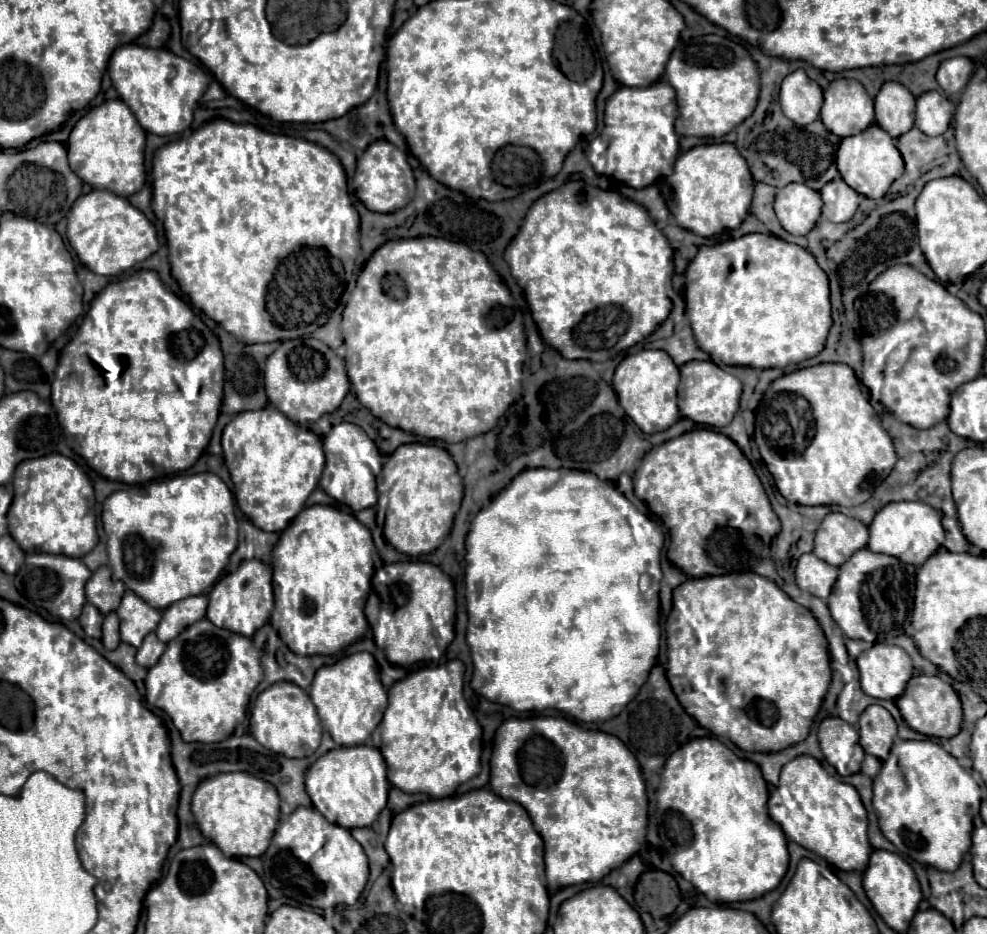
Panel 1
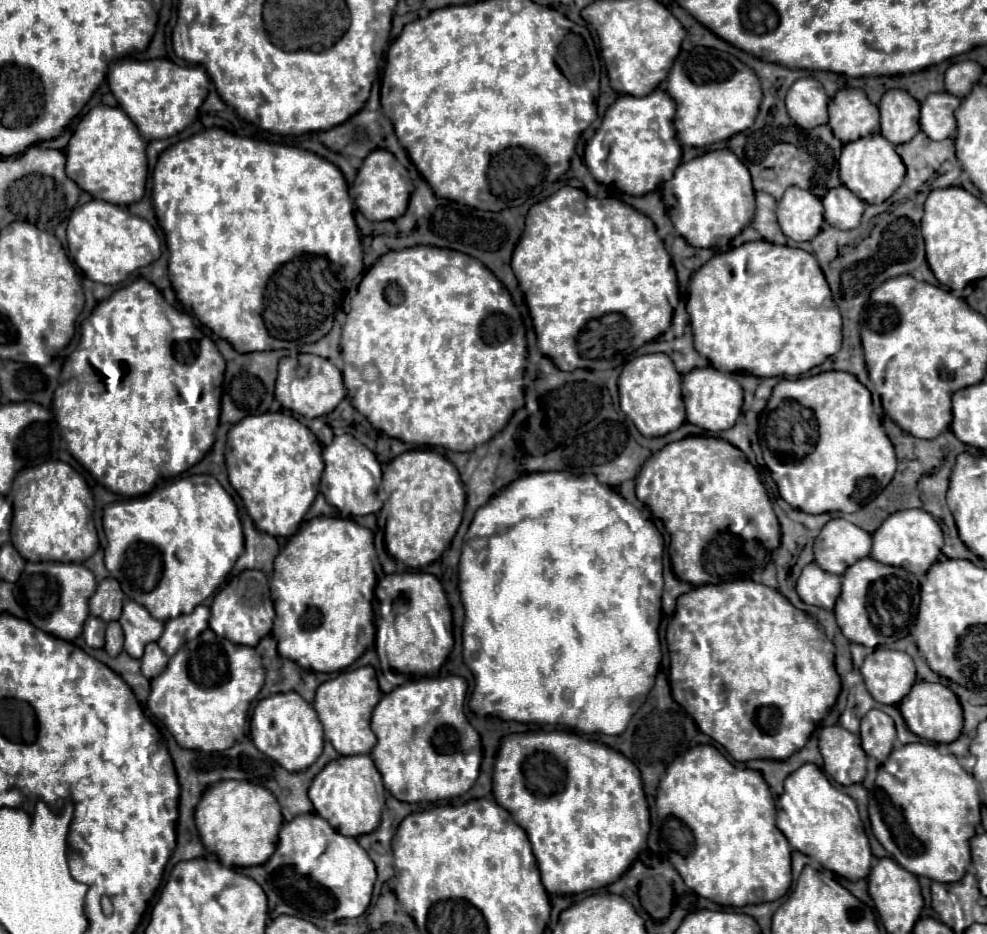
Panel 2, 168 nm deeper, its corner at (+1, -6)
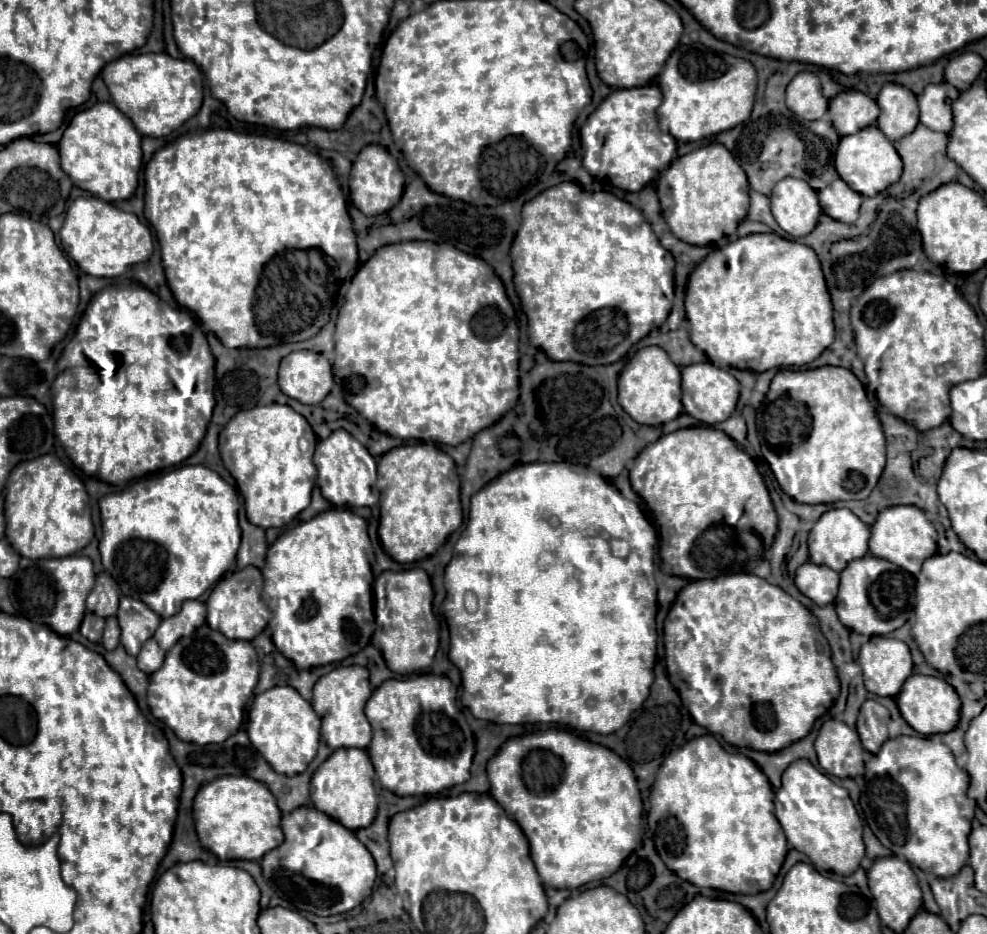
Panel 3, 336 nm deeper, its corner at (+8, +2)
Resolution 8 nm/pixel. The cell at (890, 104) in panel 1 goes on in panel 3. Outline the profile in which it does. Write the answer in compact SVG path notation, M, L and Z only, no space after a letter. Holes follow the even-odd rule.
M885 83L879 91L877 105L881 109L877 125L889 141L909 135L919 123L917 97L903 85Z

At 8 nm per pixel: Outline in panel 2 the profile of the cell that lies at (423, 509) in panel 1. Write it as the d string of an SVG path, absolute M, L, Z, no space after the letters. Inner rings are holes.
M418 449L382 464L382 471L377 494L388 512L384 537L388 553L412 569L436 561L450 545L464 515L466 493L458 469L444 455Z

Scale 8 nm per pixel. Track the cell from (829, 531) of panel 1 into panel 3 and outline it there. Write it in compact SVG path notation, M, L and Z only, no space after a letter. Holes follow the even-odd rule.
M829 509L819 517L809 533L809 559L815 565L827 565L835 571L843 571L847 561L867 555L867 539L869 525L865 525L857 515L853 515L849 509Z

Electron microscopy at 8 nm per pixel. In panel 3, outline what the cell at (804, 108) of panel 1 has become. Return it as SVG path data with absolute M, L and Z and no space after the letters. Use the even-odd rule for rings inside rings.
M801 71L797 73L791 83L787 85L787 107L801 119L821 119L827 111L827 99L823 97L821 93L821 83L819 83L819 77L815 73L809 73L809 71Z

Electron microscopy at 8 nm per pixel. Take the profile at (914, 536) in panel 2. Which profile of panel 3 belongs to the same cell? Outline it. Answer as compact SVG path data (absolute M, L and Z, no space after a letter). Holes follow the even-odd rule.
M895 505L887 507L877 515L877 521L871 525L869 537L869 553L875 557L883 557L901 569L917 575L923 561L937 553L937 531L933 523L925 517L925 513L915 505Z

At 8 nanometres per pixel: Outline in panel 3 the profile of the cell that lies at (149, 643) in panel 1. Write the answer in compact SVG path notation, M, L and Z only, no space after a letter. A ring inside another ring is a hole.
M147 639L147 641L143 643L139 655L137 655L137 667L139 667L143 673L151 675L155 669L159 669L159 665L163 663L163 657L165 657L165 651L159 649L157 641L155 641L155 639Z

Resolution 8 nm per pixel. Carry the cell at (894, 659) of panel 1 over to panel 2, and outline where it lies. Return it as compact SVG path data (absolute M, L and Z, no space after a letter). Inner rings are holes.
M876 649L860 667L870 695L884 705L898 705L916 681L916 667L908 653Z

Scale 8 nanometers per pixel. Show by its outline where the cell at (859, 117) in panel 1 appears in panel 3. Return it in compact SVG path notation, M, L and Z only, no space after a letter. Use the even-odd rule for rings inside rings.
M845 91L829 101L827 117L837 133L845 137L857 133L859 129L875 125L879 117L879 107L875 99L861 91Z

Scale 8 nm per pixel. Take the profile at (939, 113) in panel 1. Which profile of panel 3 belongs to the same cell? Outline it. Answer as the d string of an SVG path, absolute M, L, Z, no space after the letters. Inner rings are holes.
M939 83L939 85L927 85L925 91L917 97L921 117L919 121L927 125L931 131L943 131L949 133L953 127L953 115L951 115L951 101L959 97L959 91L953 85Z

